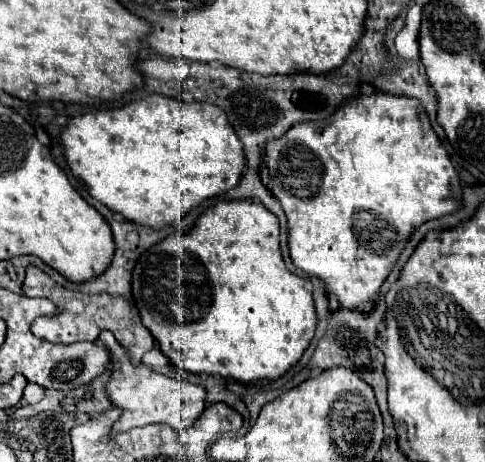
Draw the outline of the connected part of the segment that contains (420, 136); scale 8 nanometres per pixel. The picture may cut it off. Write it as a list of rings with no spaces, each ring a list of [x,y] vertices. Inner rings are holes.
[[[385,92],[357,96],[325,122],[299,122],[285,138],[269,142],[265,164],[269,170],[267,186],[287,216],[293,264],[309,276],[321,278],[327,292],[335,294],[347,310],[375,302],[415,228],[453,214],[462,205],[458,171],[433,132],[421,102],[407,96]]]

